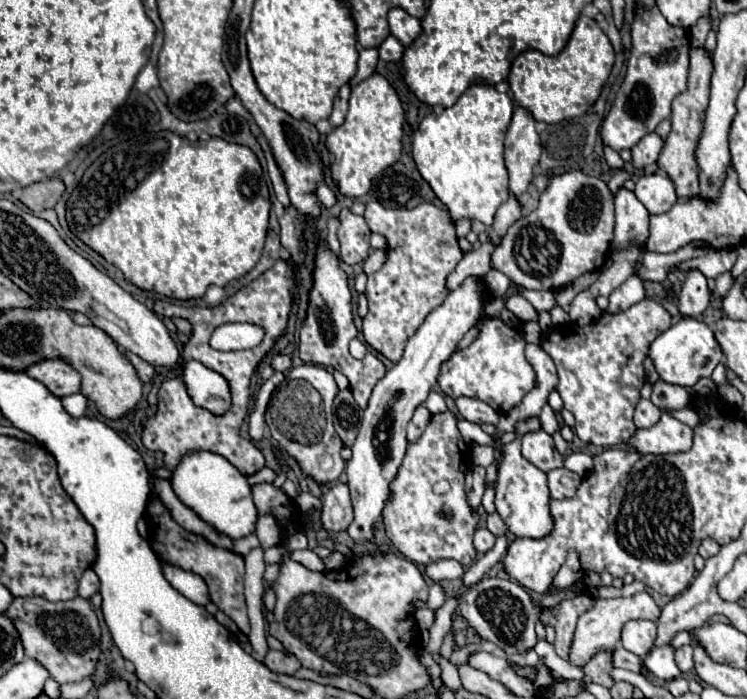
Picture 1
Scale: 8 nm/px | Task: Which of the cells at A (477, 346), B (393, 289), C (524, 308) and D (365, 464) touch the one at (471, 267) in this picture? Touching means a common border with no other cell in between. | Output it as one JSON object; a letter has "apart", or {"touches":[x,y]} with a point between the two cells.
{"A":"apart","B":{"touches":[452,271]},"C":"apart","D":{"touches":[465,278]}}

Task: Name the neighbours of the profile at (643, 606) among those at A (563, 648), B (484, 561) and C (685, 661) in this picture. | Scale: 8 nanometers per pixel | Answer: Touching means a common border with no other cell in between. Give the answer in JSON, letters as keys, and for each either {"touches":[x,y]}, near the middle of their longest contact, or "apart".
{"A":{"touches":[576,625]},"B":"apart","C":"apart"}

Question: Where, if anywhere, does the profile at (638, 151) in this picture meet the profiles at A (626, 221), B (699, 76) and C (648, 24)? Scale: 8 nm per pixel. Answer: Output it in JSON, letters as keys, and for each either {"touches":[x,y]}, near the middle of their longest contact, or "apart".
{"A":"apart","B":{"touches":[660,152]},"C":{"touches":[641,138]}}

